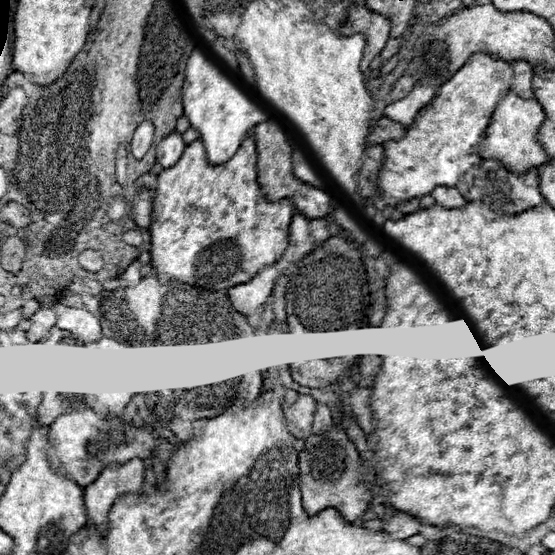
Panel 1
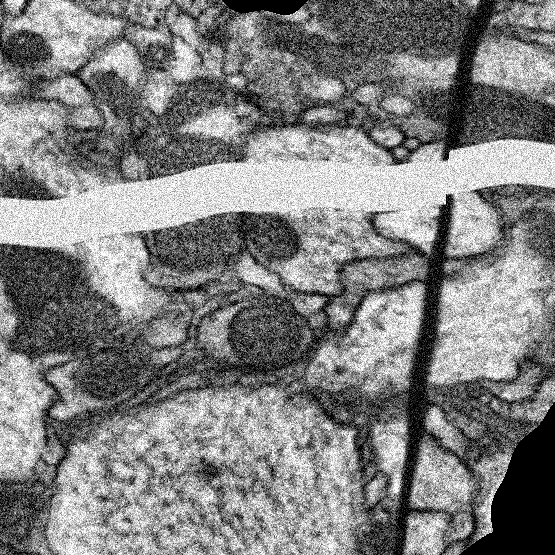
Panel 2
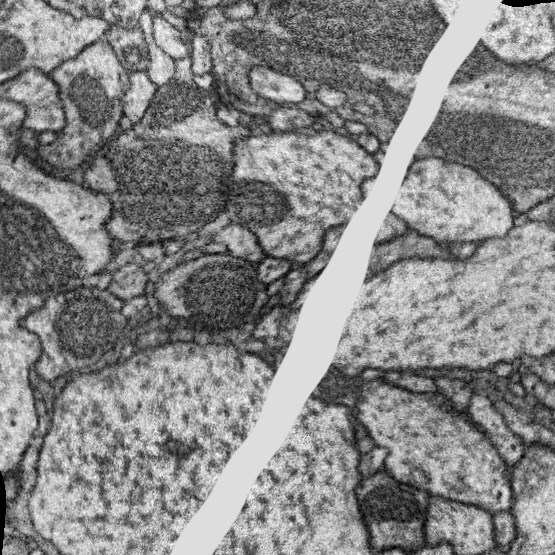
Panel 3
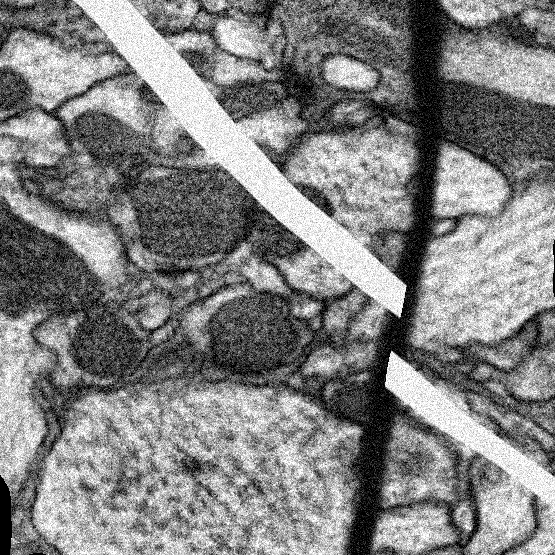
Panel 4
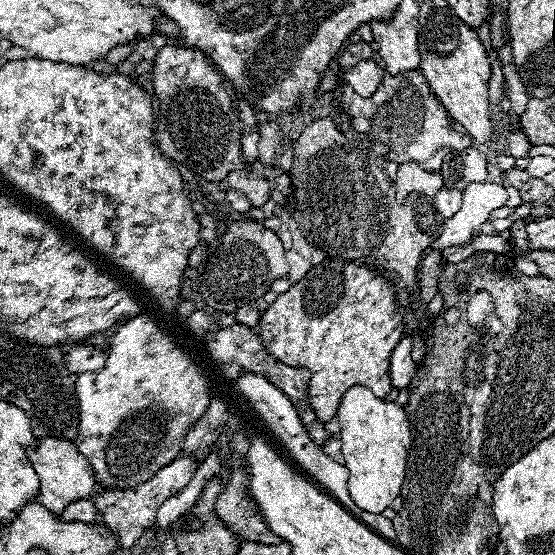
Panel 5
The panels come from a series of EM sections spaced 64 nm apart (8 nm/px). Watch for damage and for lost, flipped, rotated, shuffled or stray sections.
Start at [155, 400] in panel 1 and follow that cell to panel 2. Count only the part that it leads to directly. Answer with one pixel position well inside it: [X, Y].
[184, 164]

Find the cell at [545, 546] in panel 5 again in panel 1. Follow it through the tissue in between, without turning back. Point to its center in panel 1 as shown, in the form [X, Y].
[52, 29]

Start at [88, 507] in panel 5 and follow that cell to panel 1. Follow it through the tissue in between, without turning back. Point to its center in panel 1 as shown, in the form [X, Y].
[522, 86]

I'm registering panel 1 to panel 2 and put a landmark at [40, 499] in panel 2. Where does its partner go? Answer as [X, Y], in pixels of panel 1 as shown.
[462, 545]

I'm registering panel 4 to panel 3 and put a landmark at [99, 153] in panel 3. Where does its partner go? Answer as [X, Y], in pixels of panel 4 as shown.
[116, 185]

